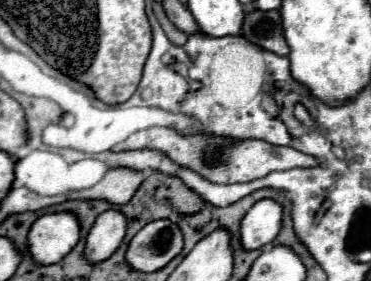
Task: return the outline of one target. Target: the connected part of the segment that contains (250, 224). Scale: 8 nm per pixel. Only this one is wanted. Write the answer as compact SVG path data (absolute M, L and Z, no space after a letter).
M259 200L251 210L243 216L239 226L239 242L243 250L257 250L279 234L281 228L281 206L275 200Z

